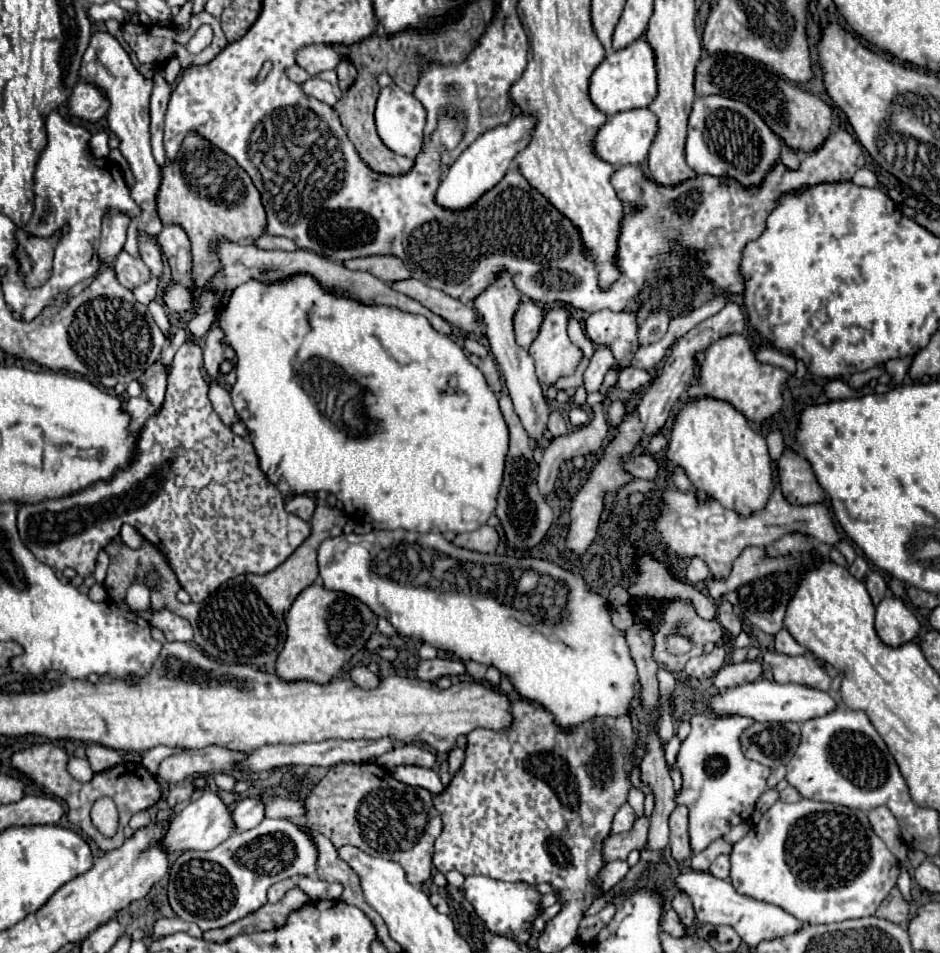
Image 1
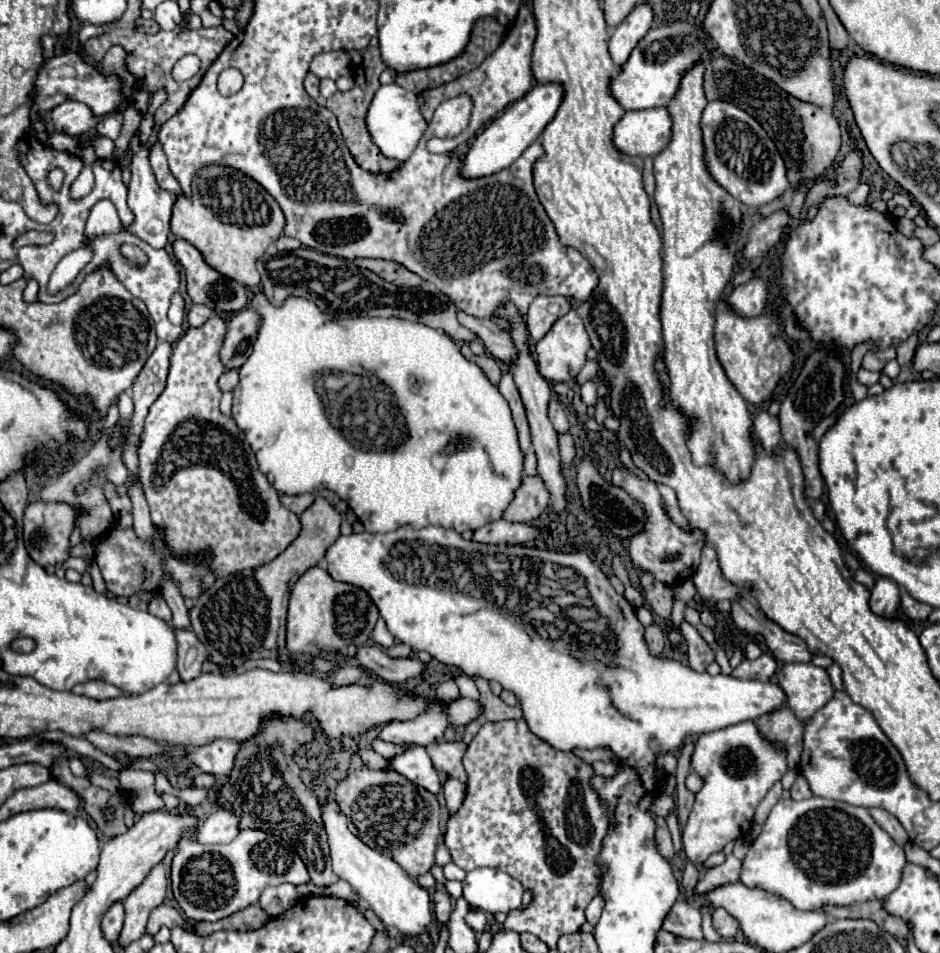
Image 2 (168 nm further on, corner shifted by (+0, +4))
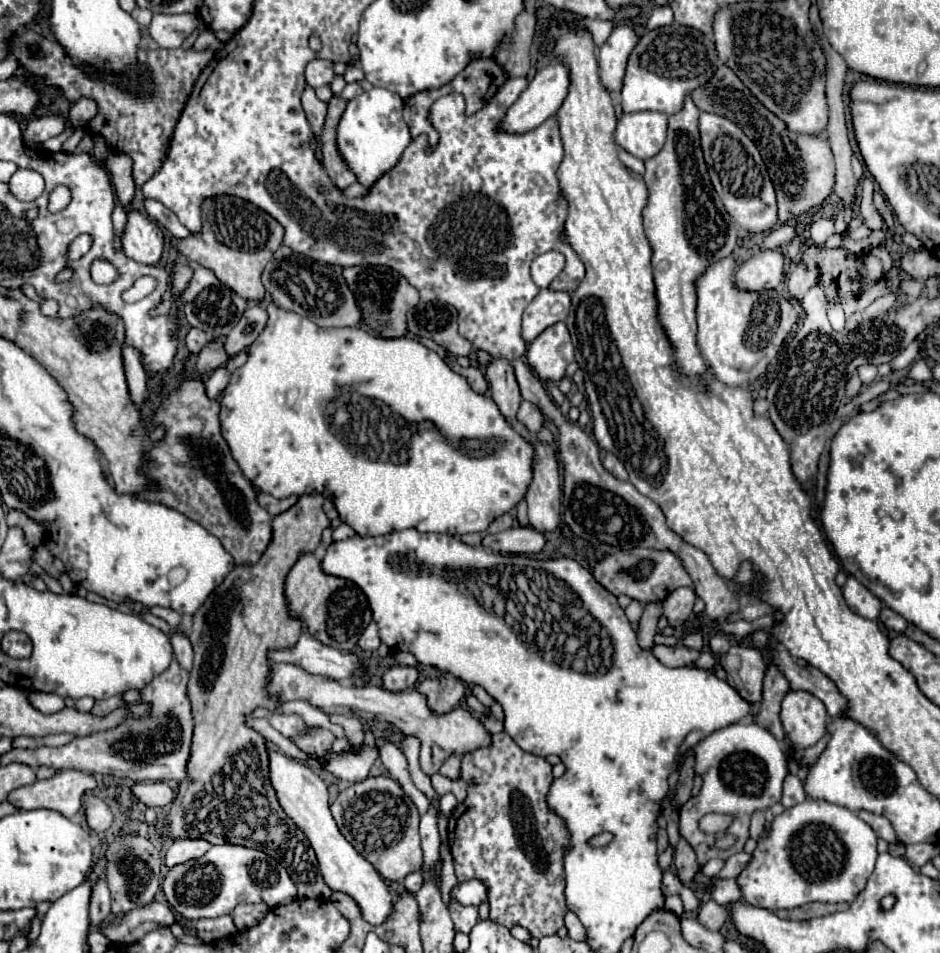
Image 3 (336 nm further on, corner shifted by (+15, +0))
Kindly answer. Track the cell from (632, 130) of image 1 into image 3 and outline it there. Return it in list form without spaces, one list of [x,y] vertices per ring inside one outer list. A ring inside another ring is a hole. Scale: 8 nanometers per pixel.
[[[655,111],[627,113],[617,121],[615,141],[639,159],[651,159],[663,149],[667,135],[667,115]]]

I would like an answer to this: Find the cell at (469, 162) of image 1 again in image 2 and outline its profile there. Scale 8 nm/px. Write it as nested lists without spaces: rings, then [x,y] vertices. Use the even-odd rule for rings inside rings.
[[[556,83],[532,87],[528,95],[524,95],[524,99],[518,99],[516,103],[506,107],[500,117],[496,117],[480,135],[476,135],[476,141],[464,155],[460,175],[464,179],[480,179],[510,167],[524,153],[524,149],[530,147],[542,135],[544,127],[554,117],[560,99],[562,99],[562,87]]]

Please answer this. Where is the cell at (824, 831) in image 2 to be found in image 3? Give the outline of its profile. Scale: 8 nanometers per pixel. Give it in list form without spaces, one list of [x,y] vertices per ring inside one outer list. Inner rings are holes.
[[[807,799],[795,807],[785,809],[773,819],[771,833],[761,835],[759,845],[753,851],[753,859],[737,877],[737,883],[741,883],[743,901],[763,909],[795,909],[813,901],[853,903],[863,891],[869,875],[873,873],[875,859],[877,835],[865,821],[861,821],[855,813],[845,807],[819,799]]]

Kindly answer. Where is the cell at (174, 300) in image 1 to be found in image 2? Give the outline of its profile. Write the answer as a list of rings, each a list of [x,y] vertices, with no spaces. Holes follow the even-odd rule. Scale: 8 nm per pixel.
[[[190,303],[188,311],[186,311],[186,319],[190,327],[200,327],[204,321],[208,321],[212,317],[212,309],[208,309],[202,303]]]

